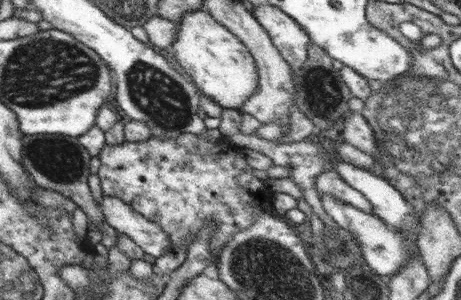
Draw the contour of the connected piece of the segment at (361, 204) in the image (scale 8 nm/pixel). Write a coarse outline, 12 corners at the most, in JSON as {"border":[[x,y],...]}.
{"border":[[334,168],[320,173],[319,195],[372,214],[372,203]]}

